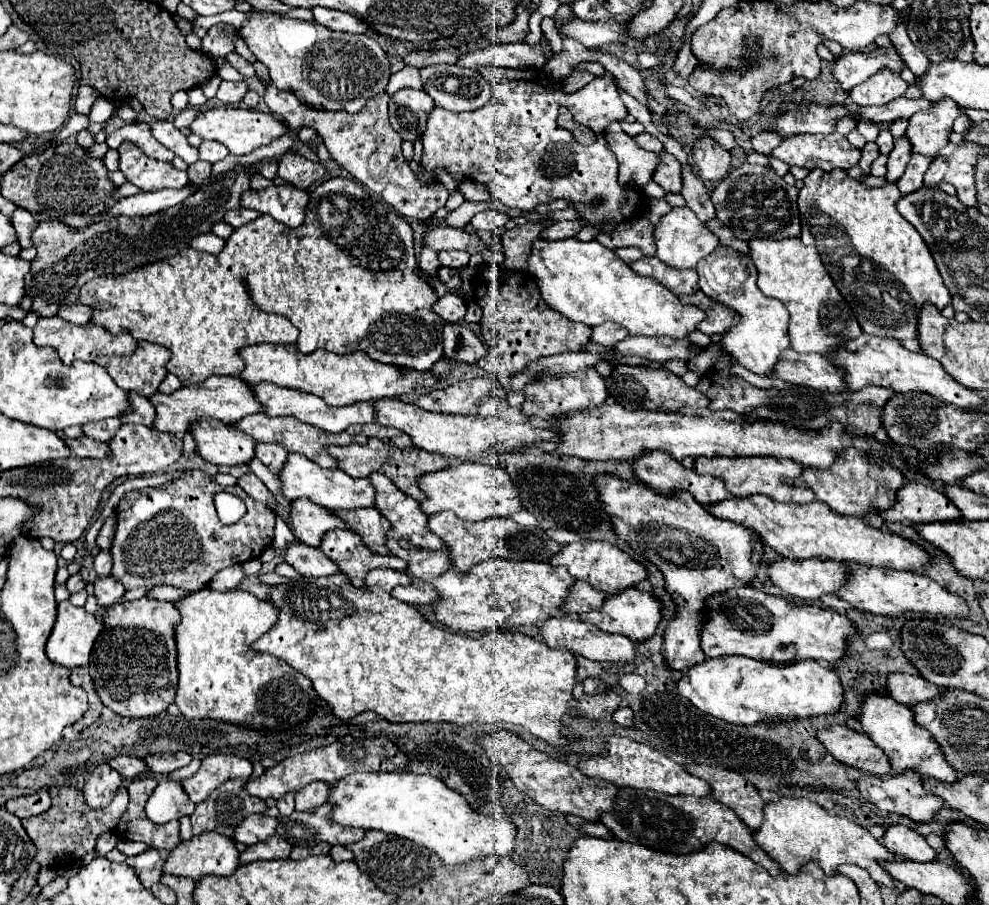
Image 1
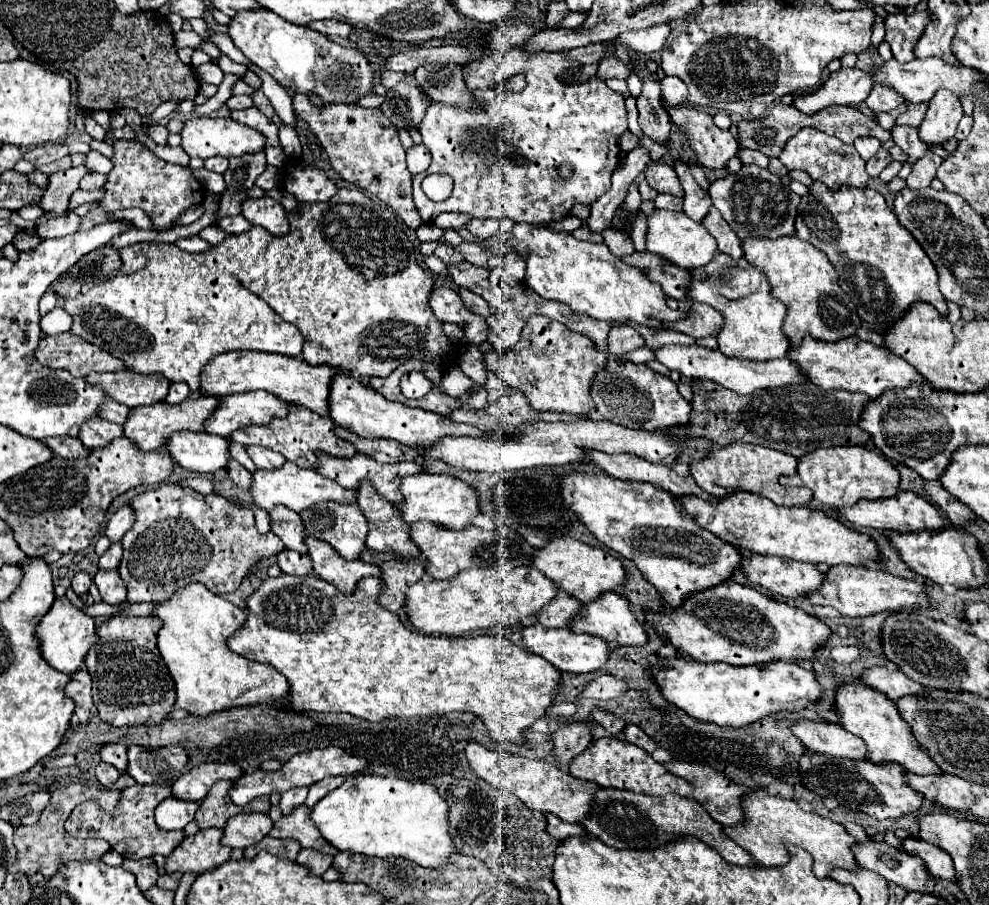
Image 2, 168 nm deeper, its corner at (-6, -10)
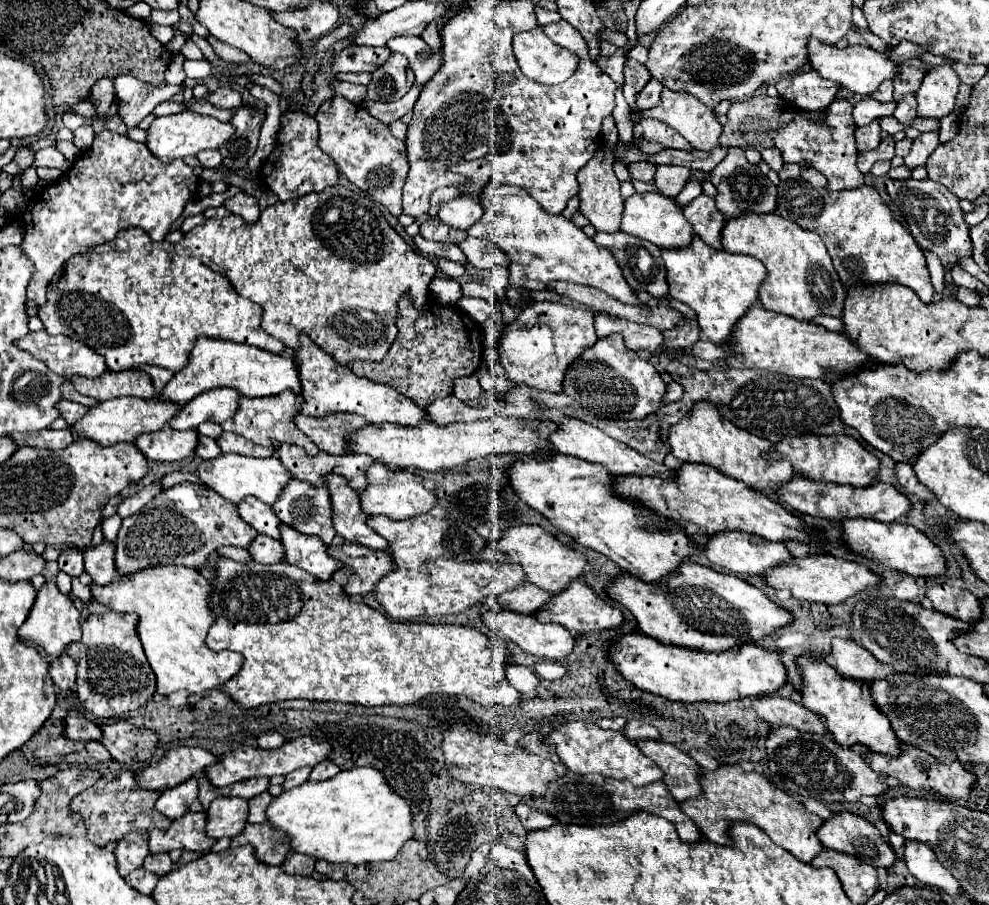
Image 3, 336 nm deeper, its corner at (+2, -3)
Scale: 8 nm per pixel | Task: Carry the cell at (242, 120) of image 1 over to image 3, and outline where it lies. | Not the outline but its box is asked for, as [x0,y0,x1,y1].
[146,110,232,164]

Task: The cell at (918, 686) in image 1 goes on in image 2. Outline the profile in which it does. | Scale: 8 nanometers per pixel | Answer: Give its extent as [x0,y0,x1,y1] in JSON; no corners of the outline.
[862,667,924,701]

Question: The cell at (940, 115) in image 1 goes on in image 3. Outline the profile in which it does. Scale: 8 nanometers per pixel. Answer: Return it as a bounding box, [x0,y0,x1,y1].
[916,60,960,118]

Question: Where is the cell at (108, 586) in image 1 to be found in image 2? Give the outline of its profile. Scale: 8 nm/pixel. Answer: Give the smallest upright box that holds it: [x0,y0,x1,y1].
[94,569,126,605]

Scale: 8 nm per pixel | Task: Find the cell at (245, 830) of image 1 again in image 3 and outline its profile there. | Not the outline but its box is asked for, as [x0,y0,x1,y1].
[206,798,248,838]

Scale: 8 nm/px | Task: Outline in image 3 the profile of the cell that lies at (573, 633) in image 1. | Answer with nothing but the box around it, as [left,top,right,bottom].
[484,612,574,660]

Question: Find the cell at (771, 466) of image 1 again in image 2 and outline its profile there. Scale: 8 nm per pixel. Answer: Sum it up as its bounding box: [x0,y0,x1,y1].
[690,441,812,507]

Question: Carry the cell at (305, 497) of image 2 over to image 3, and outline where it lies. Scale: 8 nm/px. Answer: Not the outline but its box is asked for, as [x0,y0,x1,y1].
[196,454,292,504]

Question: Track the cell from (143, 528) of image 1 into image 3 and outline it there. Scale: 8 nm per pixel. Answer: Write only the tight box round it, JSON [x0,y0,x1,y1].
[116,482,256,576]

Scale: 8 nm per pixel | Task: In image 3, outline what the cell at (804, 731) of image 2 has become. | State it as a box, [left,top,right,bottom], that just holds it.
[752,696,826,734]

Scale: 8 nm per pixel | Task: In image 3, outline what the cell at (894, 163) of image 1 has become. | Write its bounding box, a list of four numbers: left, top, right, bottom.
[894,94,916,128]

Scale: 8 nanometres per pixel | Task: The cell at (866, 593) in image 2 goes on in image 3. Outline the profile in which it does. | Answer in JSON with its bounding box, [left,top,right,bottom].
[762,552,880,604]

